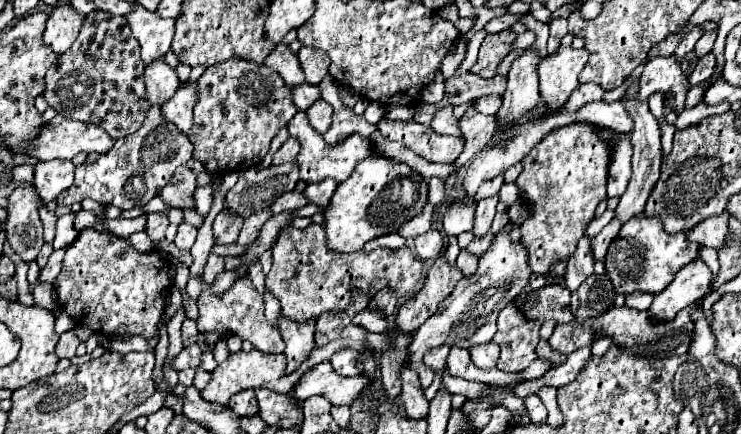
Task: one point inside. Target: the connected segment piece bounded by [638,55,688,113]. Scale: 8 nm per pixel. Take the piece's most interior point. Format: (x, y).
(661, 73)

